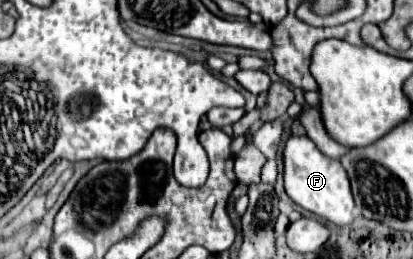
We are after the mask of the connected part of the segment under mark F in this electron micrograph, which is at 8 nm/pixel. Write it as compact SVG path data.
M290 136L284 144L284 188L286 194L304 210L326 218L334 224L350 224L354 212L354 198L346 170L334 158L324 158L308 136Z

